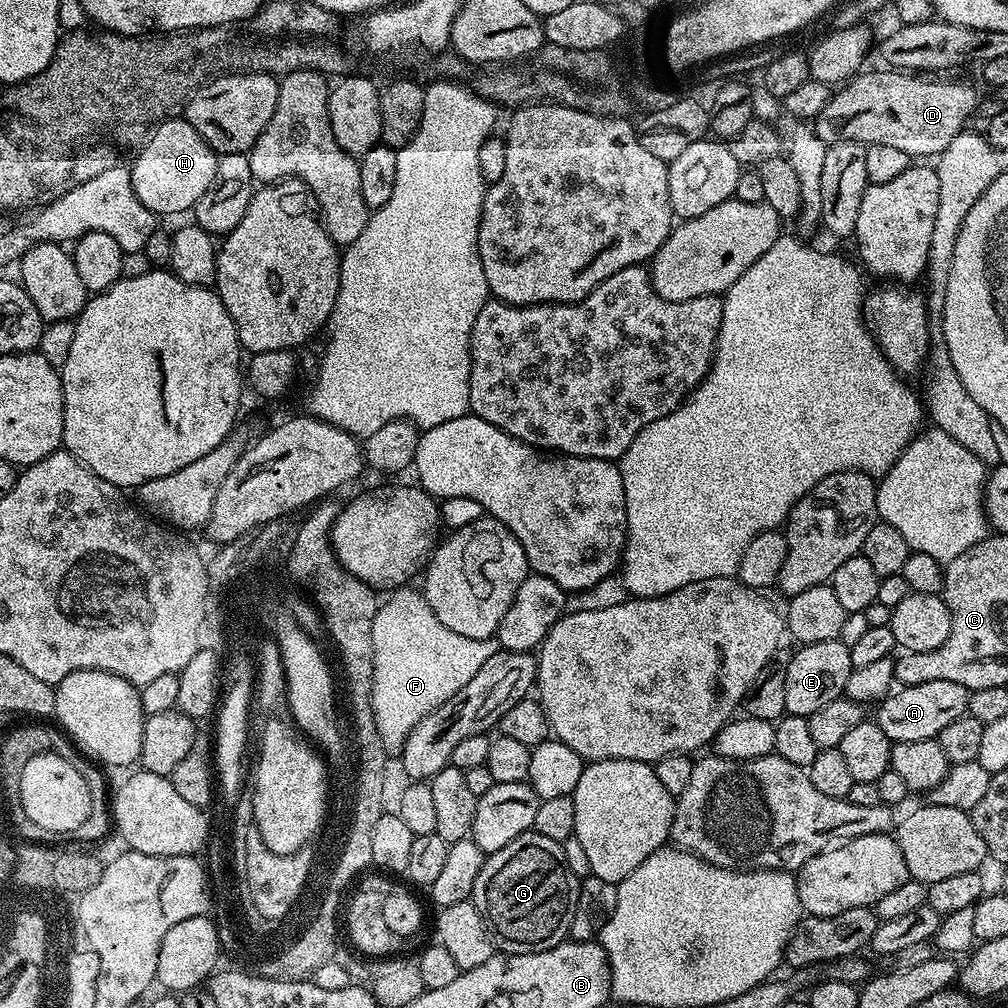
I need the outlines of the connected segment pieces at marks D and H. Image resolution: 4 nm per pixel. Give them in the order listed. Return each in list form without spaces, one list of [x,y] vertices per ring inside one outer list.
[[[869,70],[861,71],[859,74],[852,77],[843,86],[837,87],[831,93],[829,101],[826,102],[825,109],[818,113],[814,119],[814,127],[818,138],[827,146],[836,143],[852,142],[862,145],[877,144],[878,146],[894,146],[898,150],[906,150],[909,158],[916,156],[932,156],[931,158],[939,157],[942,150],[946,150],[946,146],[950,146],[950,142],[954,142],[954,138],[959,132],[965,131],[969,127],[968,119],[976,112],[976,107],[979,109],[982,104],[981,93],[976,93],[976,88],[972,84],[963,84],[960,80],[952,82],[942,82],[940,78],[929,78],[924,74],[913,74],[903,70],[883,70],[884,72],[868,72]]]
[[[183,118],[164,120],[152,129],[151,136],[144,141],[142,147],[135,153],[131,161],[133,192],[141,206],[148,208],[157,217],[176,216],[179,212],[195,209],[197,202],[216,183],[216,166],[218,163],[217,153],[212,151],[211,146],[203,140]]]

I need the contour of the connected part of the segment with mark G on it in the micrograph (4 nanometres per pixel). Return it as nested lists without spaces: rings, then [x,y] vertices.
[[[530,831],[502,846],[502,850],[487,853],[471,901],[488,927],[493,949],[517,956],[565,943],[579,889],[580,880],[566,866],[563,843]]]

